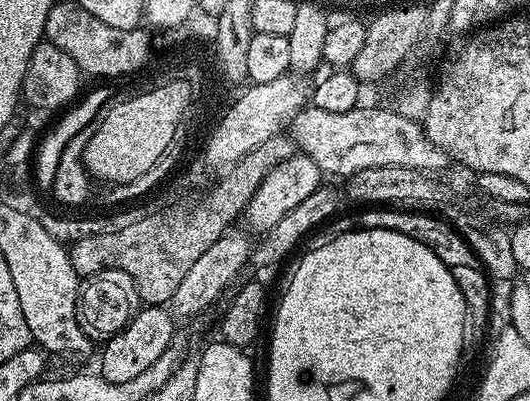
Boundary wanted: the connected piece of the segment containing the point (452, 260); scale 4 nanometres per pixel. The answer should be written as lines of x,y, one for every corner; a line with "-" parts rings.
368,208
365,210
368,210
365,214
352,214
349,218
333,217
327,224
319,227
311,235
311,249
322,248
322,244
326,244
343,234
348,234
351,230
389,230
390,232
402,232
402,236
410,236
410,240
418,240
418,244
426,244
426,248
430,248
430,252
434,252
434,256
438,256
438,260
442,260
442,264
452,268
466,266
481,268
478,256
451,221
443,222
442,219
432,215
435,213
417,212
412,208

